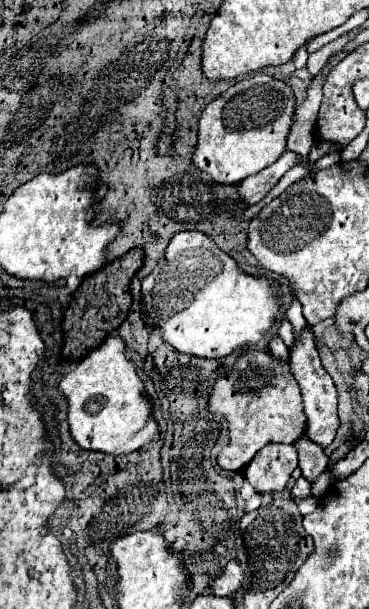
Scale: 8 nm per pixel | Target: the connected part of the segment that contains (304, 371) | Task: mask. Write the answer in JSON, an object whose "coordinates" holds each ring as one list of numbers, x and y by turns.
{"coordinates":[[305,326,303,332,299,336,295,336,293,346,289,348,289,356,291,356,293,374,301,386,301,394,303,394,303,404,305,404,305,414,307,414,307,438,311,442,327,448,333,442,335,432,339,428,337,392,335,392,333,378,321,366,321,358,319,358,317,346,315,346,315,336,311,332,311,326]]}

